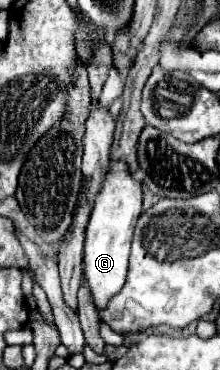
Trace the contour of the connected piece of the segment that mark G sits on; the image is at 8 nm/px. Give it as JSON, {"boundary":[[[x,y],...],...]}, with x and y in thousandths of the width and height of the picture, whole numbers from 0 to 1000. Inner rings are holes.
{"boundary":[[[527,435],[491,451],[491,473],[427,543],[427,565],[391,614],[391,651],[382,651],[382,754],[400,765],[418,819],[436,841],[473,841],[491,814],[545,792],[573,759],[582,732],[582,689],[600,662],[600,635],[618,597],[645,565],[645,505],[609,489],[582,468],[573,441]]]}

